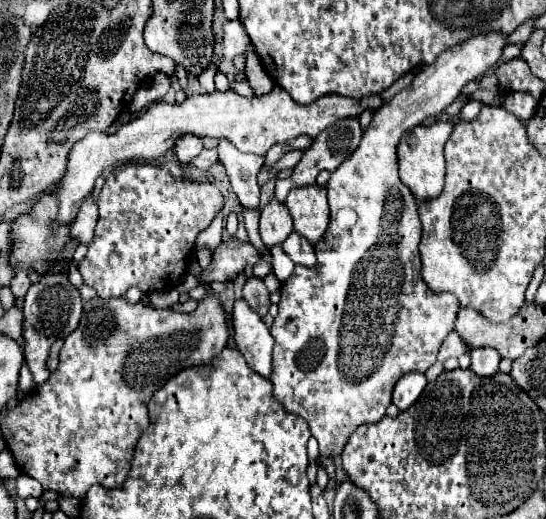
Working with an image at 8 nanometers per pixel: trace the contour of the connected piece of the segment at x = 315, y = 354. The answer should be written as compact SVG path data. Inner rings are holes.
M488 31L440 53L436 63L422 67L422 71L414 75L408 89L400 91L394 99L374 111L360 147L330 175L330 225L314 245L316 265L296 265L290 279L282 283L282 299L278 303L280 311L270 327L272 337L276 339L274 373L270 377L274 383L274 395L288 411L306 419L312 435L318 439L320 457L338 457L358 425L376 423L384 417L386 407L392 403L396 381L410 371L426 373L426 369L434 365L442 341L454 329L456 313L460 309L458 299L452 293L430 291L420 277L418 241L422 227L418 205L412 191L400 183L396 147L406 131L420 125L426 117L440 115L470 81L496 67L506 45L506 33Z

